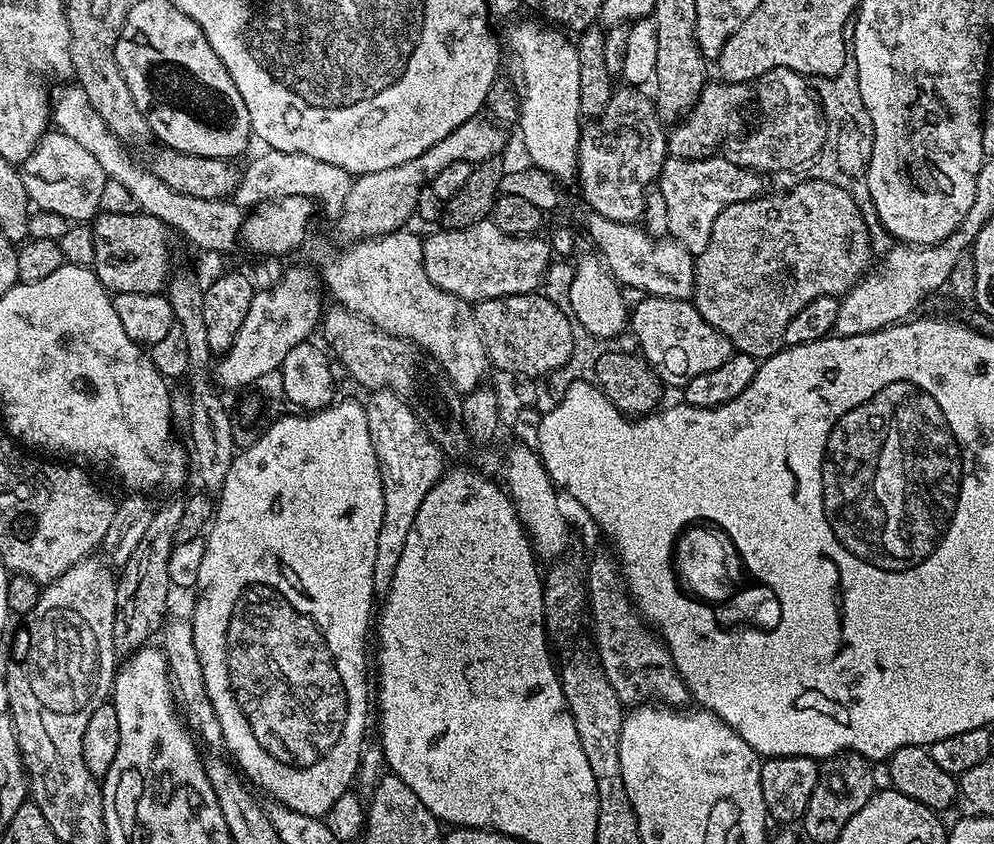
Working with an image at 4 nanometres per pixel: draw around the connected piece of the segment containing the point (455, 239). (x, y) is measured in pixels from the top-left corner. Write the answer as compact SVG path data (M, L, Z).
M488 218L469 228L439 231L434 233L429 240L423 241L426 274L430 278L430 282L434 282L434 286L454 294L460 300L469 302L479 302L499 296L517 296L523 292L536 292L539 289L540 280L542 284L550 268L548 259L554 256L548 240L547 242L539 240L541 237L536 234L511 236L503 232Z

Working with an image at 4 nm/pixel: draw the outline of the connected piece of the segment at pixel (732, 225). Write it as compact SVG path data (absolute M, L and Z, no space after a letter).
M808 180L793 192L768 195L734 202L718 214L706 250L695 257L691 295L698 314L721 332L736 352L753 356L758 362L769 360L785 347L786 325L806 302L823 296L843 297L874 264L868 224L855 198L842 185Z

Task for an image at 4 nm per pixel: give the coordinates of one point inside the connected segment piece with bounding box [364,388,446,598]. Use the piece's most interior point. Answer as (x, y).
(410, 463)

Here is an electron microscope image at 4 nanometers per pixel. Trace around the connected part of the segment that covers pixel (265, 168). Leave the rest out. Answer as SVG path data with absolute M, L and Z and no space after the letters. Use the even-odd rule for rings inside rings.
M264 150L261 156L249 162L248 169L243 169L240 182L236 185L234 203L239 208L252 210L279 197L304 195L314 200L321 209L324 207L326 215L336 218L344 208L353 179L351 172L330 166L330 162L318 162L318 158L310 158L306 154Z

